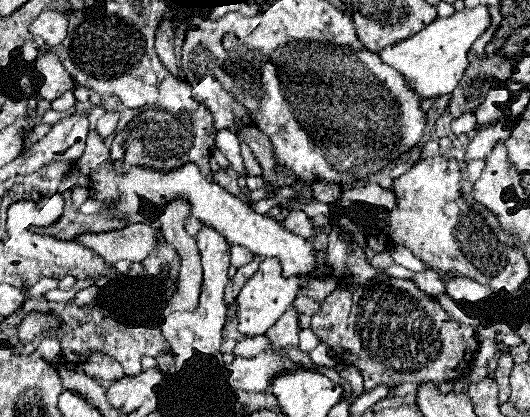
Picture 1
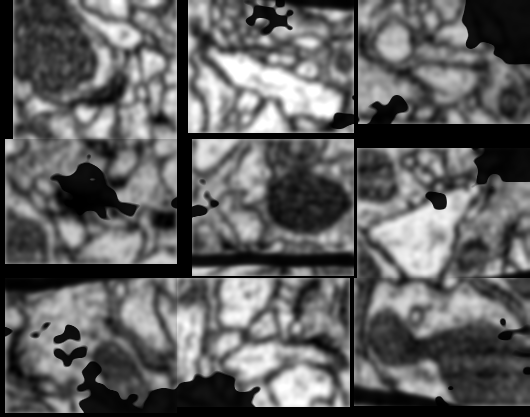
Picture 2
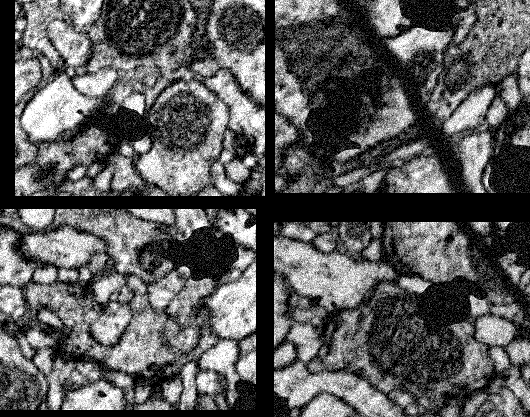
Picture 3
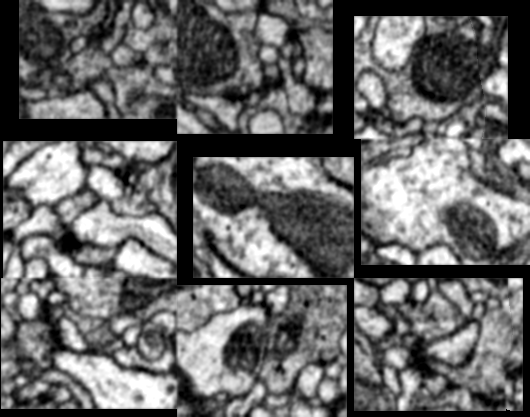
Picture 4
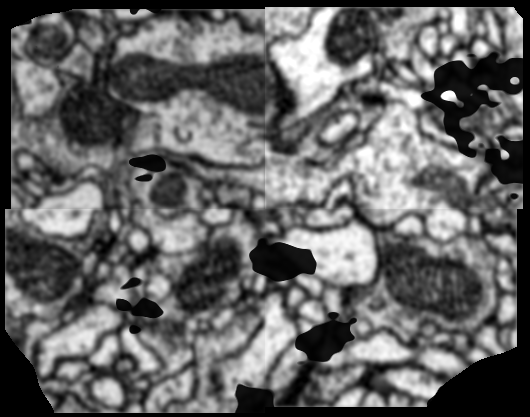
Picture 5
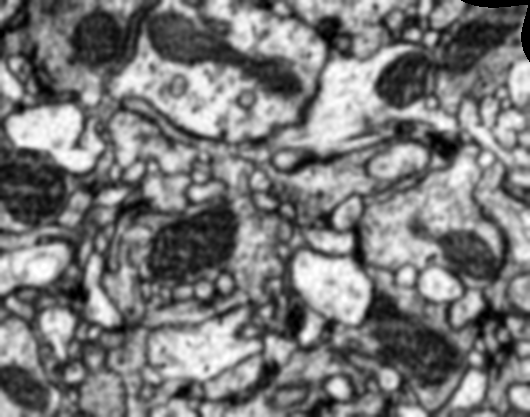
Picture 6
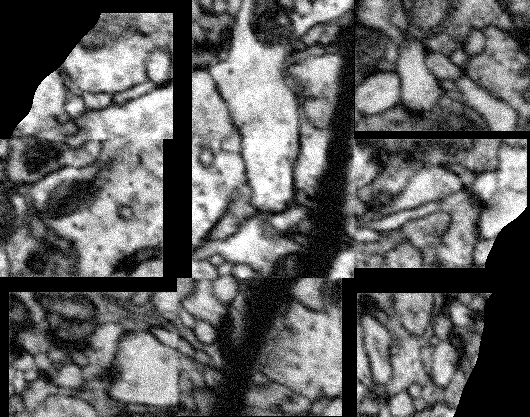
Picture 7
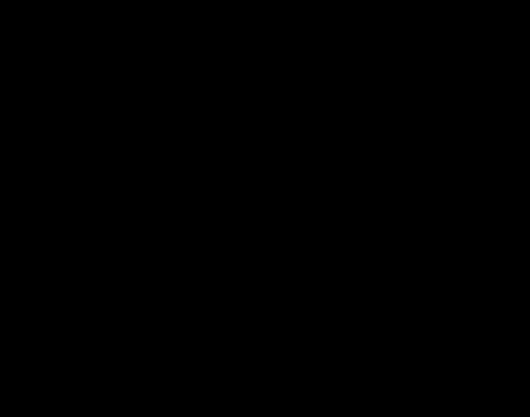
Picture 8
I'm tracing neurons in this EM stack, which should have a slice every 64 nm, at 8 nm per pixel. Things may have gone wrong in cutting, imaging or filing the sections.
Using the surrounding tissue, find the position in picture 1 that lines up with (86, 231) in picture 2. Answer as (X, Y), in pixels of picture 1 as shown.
(90, 385)

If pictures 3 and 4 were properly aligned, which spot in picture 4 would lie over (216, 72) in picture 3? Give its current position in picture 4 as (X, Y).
(204, 235)

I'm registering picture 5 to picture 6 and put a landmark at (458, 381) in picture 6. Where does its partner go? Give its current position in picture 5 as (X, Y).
(491, 305)

